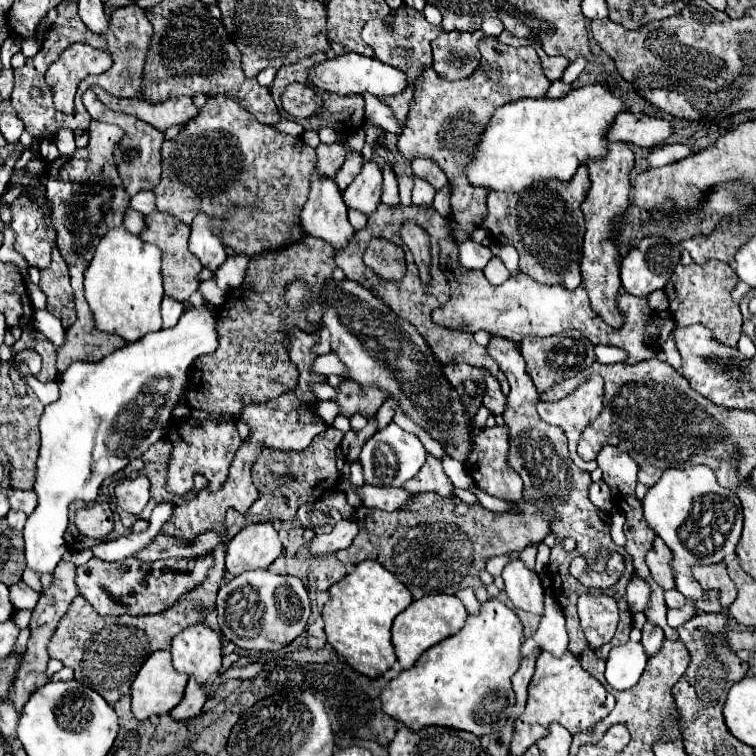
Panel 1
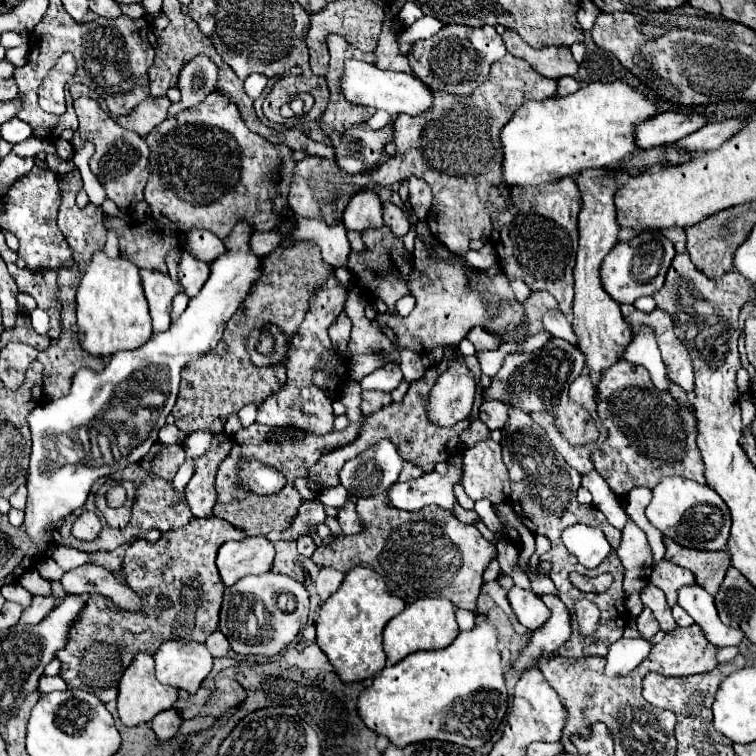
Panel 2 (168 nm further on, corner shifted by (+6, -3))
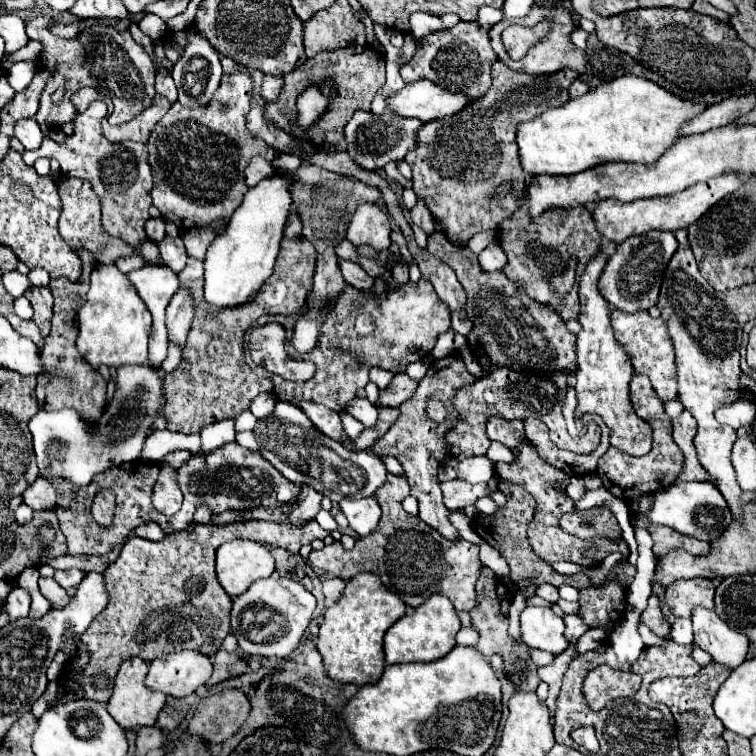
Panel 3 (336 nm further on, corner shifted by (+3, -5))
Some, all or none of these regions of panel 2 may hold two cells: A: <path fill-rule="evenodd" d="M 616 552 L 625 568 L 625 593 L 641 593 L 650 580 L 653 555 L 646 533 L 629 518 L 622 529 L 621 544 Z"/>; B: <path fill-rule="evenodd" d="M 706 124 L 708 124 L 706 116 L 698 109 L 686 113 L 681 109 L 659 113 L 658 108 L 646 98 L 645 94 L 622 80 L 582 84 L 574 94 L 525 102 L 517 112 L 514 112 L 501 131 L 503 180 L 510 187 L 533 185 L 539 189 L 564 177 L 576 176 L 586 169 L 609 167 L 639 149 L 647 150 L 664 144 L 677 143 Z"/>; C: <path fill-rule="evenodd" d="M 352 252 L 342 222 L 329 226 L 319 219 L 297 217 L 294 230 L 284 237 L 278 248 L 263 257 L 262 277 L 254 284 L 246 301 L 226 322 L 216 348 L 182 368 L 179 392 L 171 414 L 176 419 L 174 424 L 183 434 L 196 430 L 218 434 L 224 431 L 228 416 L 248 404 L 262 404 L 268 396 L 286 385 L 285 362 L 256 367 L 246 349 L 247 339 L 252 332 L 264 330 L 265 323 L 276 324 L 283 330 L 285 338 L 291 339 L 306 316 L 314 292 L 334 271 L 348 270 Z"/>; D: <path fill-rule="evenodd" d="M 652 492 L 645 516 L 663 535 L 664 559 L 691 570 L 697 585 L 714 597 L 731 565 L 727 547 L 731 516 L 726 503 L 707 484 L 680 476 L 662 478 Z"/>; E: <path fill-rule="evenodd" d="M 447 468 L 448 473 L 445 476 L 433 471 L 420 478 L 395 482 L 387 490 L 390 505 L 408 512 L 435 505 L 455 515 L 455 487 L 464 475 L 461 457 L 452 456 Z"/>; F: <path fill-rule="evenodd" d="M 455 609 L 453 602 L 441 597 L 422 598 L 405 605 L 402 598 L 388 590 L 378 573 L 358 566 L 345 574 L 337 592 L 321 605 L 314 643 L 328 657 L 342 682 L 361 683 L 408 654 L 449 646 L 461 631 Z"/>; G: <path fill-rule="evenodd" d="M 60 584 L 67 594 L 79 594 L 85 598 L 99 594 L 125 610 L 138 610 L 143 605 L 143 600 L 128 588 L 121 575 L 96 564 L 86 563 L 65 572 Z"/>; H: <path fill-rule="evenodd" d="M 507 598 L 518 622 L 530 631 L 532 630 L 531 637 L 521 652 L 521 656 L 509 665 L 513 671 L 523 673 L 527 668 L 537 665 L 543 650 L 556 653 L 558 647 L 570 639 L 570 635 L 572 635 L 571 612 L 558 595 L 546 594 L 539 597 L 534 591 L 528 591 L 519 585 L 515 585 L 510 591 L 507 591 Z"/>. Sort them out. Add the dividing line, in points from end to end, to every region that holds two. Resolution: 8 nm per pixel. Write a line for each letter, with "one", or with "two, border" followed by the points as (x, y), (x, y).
A: one
B: two, border (659, 114), (644, 120), (634, 130), (634, 140), (638, 149)
C: two, border (280, 245), (296, 240), (311, 240), (319, 247), (320, 256), (335, 270)
D: two, border (663, 537), (667, 536), (682, 545), (697, 549), (727, 549)
E: one
F: two, border (405, 605), (401, 612), (396, 614), (382, 630), (382, 648), (387, 664)
G: one
H: two, border (541, 597), (540, 599), (549, 608), (549, 618), (540, 627), (532, 631)

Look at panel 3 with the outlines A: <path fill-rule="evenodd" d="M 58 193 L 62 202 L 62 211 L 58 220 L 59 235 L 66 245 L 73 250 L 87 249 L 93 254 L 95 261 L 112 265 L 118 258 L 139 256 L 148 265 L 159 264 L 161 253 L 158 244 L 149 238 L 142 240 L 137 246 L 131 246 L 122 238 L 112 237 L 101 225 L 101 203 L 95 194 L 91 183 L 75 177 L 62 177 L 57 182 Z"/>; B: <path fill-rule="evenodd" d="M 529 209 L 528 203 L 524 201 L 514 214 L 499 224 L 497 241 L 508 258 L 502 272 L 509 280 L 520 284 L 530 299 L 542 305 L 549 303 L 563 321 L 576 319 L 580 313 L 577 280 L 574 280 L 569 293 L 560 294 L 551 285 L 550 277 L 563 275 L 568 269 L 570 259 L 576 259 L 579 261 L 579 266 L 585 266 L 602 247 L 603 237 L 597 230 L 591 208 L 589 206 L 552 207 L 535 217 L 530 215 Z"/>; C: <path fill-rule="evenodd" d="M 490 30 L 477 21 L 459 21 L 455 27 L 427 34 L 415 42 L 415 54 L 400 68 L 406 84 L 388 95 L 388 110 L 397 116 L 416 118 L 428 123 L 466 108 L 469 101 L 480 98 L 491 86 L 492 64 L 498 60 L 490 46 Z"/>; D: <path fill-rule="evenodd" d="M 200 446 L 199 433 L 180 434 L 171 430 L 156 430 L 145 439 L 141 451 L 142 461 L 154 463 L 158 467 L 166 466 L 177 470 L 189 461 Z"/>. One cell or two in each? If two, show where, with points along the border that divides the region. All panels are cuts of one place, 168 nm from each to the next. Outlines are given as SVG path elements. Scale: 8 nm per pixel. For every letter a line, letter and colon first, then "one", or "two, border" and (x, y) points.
A: one
B: one
C: two, border (406, 83), (425, 78), (452, 93), (462, 93), (472, 98)
D: two, border (192, 453), (186, 449), (178, 448), (167, 453), (154, 463)

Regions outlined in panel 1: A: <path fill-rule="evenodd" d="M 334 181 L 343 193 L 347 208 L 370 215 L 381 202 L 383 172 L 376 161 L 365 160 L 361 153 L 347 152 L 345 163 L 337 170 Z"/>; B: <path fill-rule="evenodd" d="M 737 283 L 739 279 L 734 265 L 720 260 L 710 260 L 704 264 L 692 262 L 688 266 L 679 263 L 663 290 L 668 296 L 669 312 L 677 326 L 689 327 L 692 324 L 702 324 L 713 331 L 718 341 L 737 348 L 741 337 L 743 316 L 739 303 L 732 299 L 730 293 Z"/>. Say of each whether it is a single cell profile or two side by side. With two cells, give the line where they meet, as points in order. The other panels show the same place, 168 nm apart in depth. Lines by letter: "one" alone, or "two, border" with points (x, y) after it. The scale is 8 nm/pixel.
A: two, border (364, 159), (359, 170), (343, 193)
B: one

